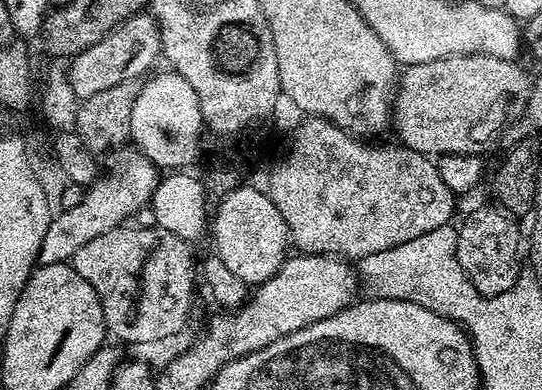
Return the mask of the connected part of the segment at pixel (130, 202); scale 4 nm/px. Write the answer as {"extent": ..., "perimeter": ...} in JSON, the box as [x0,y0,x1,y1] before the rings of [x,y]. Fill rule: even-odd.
{"extent":[38,146,160,264],"perimeter":[[[118,146],[105,157],[110,169],[103,171],[93,184],[85,189],[83,201],[72,209],[59,211],[51,219],[48,234],[40,242],[38,264],[64,264],[73,261],[76,250],[108,230],[123,227],[129,216],[134,216],[154,199],[160,179],[160,169],[133,146]],[[59,214],[59,216],[58,216]]]}

